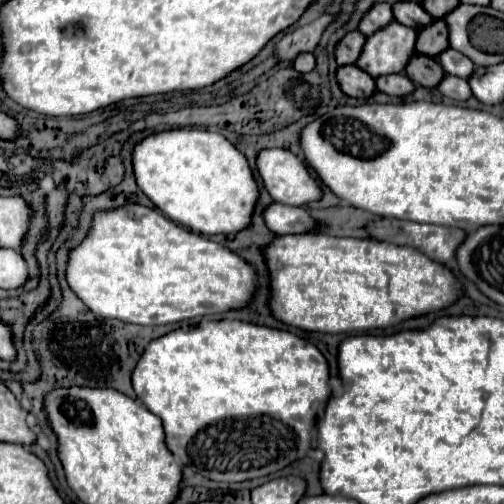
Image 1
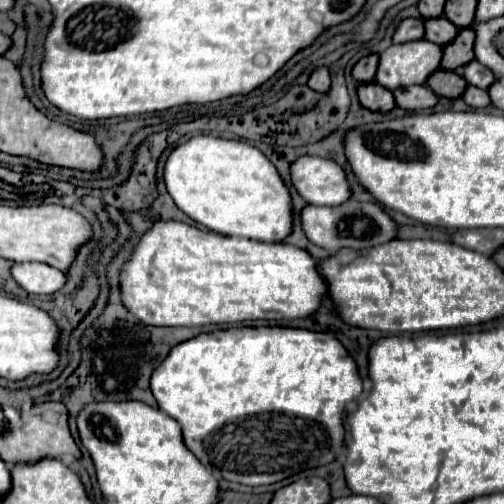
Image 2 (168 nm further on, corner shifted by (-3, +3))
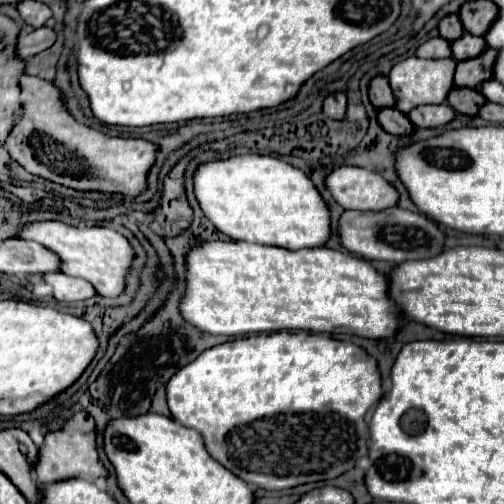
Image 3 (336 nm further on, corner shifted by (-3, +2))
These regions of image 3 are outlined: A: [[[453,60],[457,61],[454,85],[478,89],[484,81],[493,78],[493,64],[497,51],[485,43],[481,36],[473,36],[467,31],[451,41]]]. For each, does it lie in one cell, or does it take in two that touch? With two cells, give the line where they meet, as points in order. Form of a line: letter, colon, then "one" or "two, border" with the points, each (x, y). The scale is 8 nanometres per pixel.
A: two, border (487, 44), (475, 57), (462, 59), (457, 62)

